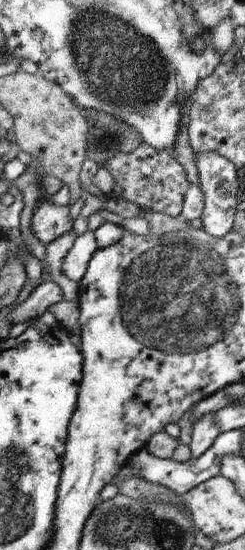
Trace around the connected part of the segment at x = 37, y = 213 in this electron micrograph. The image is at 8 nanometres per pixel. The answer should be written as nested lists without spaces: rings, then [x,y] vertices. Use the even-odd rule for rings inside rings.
[[[43,199],[40,204],[34,211],[29,229],[32,230],[37,241],[49,245],[54,239],[72,229],[69,205],[49,205],[46,199]]]

